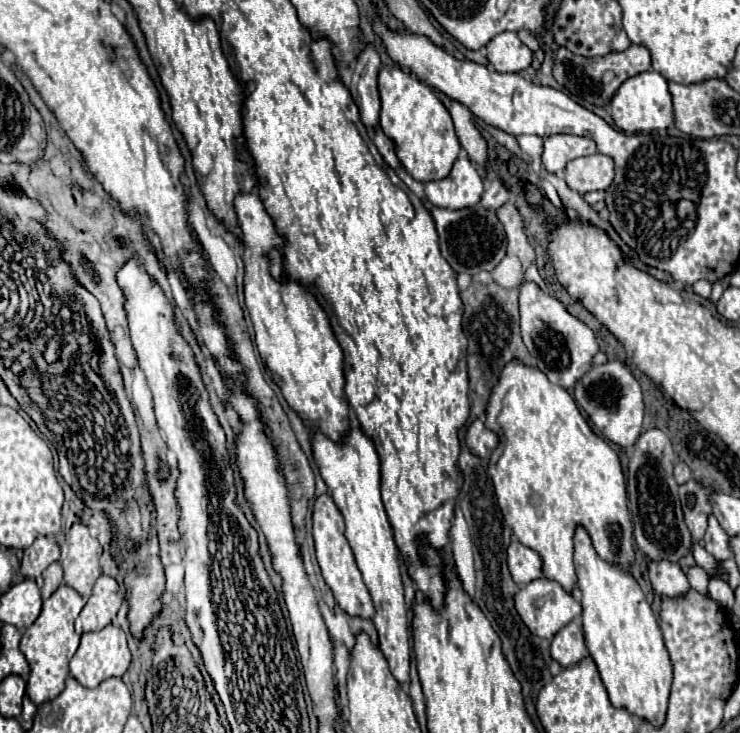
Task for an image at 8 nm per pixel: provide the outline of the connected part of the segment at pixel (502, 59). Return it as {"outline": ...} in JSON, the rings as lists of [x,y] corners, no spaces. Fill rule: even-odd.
{"outline":[[[501,32],[487,44],[487,60],[497,72],[519,72],[531,64],[531,50],[515,32]]]}

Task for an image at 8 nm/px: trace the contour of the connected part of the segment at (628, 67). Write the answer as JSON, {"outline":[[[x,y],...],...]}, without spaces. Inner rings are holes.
{"outline":[[[631,44],[623,52],[611,52],[607,56],[599,56],[599,58],[585,58],[585,56],[577,56],[577,54],[569,52],[567,48],[559,48],[557,56],[555,56],[553,76],[565,90],[569,90],[569,94],[579,96],[585,102],[595,104],[595,106],[607,106],[611,96],[617,92],[617,88],[627,78],[641,74],[649,68],[651,68],[649,50],[645,46],[639,46],[639,44]]]}

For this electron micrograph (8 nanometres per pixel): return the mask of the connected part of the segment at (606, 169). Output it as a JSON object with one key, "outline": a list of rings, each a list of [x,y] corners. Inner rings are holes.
{"outline":[[[605,154],[575,158],[565,166],[565,182],[579,194],[607,190],[613,182],[613,160]]]}

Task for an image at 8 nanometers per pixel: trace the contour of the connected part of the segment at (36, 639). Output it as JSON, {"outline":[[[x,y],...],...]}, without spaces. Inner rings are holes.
{"outline":[[[63,584],[51,598],[43,600],[43,608],[39,618],[25,630],[21,638],[21,652],[25,654],[31,674],[27,680],[27,696],[35,704],[43,704],[55,696],[59,696],[65,688],[65,678],[69,676],[69,662],[79,646],[79,636],[75,634],[73,622],[79,616],[81,608],[85,606],[85,600],[79,592],[75,592],[71,586]]]}

